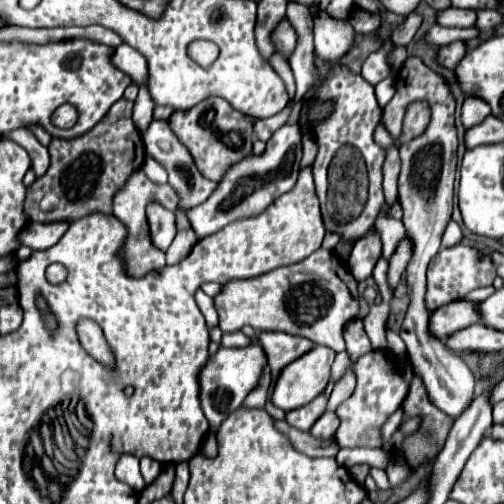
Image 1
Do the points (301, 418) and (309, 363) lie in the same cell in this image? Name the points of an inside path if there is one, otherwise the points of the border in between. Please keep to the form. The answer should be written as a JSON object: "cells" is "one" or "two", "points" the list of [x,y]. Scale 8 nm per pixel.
{"cells":"two","points":[[286,412],[303,407],[303,405],[308,405],[313,399],[324,393]]}

